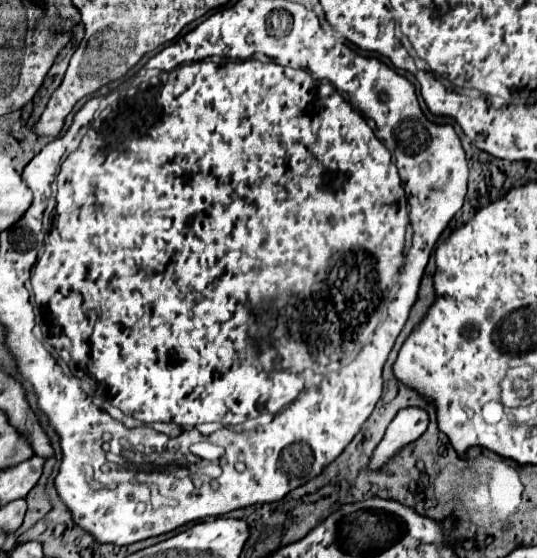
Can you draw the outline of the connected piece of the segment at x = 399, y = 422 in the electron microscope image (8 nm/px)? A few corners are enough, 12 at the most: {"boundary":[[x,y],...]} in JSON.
{"boundary":[[422,407],[400,409],[374,451],[382,467],[428,427]]}

